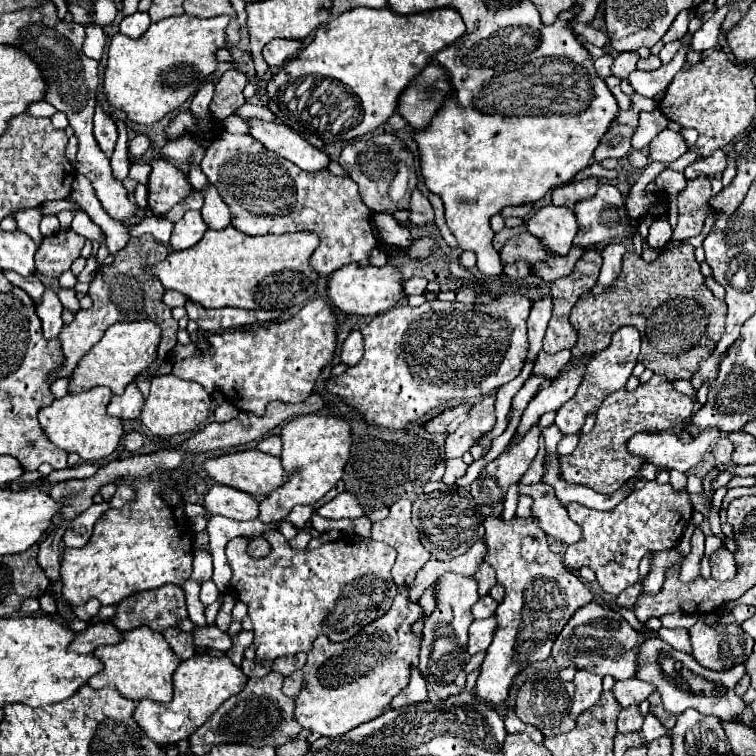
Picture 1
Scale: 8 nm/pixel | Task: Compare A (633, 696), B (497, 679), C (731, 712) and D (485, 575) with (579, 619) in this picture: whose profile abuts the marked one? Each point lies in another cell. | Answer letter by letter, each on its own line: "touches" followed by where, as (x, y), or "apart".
A: touches (624, 679)
B: touches (565, 624)
C: touches (636, 657)
D: apart

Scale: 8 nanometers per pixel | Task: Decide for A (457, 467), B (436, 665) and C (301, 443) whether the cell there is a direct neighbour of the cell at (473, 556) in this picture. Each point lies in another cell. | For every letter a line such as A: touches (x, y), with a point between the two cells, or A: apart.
A: apart
B: touches (460, 574)
C: apart

